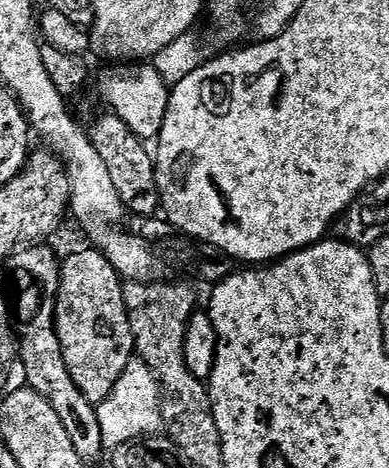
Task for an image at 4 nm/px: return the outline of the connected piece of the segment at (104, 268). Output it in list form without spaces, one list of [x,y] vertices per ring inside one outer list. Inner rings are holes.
[[[86,246],[82,252],[73,252],[60,261],[61,285],[57,291],[57,333],[63,350],[63,362],[67,362],[67,370],[71,378],[75,378],[75,386],[79,387],[83,396],[98,405],[110,396],[115,383],[119,382],[119,374],[127,370],[127,366],[135,358],[133,347],[133,331],[129,321],[129,311],[125,305],[125,284],[123,277],[107,262],[107,258],[92,246]]]

